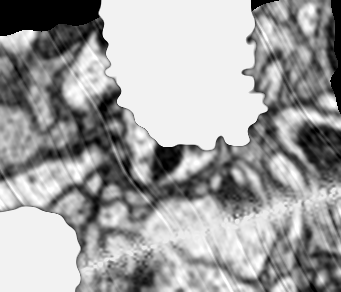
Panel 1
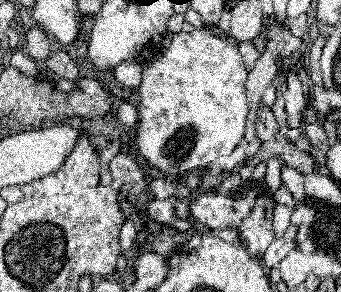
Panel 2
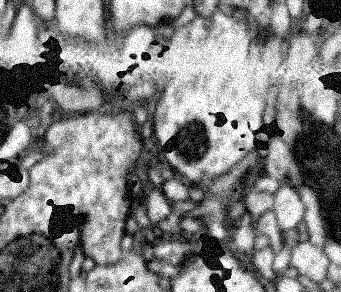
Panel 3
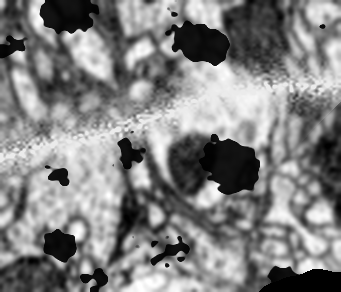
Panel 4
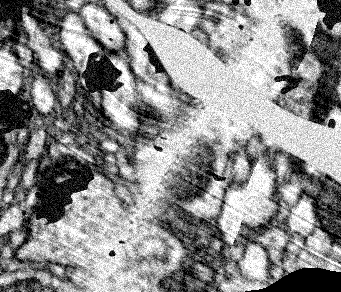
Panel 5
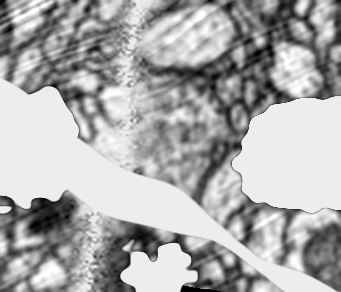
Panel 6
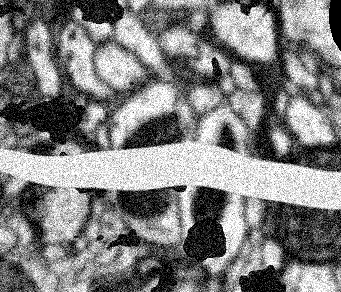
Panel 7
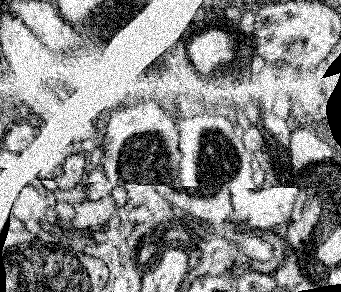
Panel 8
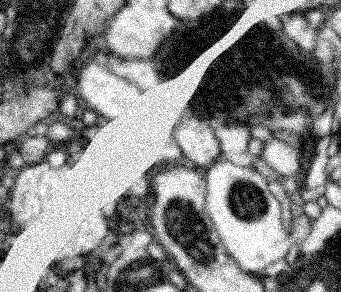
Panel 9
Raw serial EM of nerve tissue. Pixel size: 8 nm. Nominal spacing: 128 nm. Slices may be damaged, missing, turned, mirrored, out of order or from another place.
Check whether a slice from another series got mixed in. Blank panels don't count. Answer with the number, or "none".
6

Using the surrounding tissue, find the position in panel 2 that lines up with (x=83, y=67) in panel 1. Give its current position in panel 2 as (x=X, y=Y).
(x=105, y=31)

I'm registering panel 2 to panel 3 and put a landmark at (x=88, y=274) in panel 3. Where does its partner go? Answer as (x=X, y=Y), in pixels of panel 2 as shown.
(x=90, y=278)

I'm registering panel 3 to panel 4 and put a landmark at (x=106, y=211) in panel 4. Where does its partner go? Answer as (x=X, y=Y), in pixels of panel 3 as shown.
(x=108, y=202)

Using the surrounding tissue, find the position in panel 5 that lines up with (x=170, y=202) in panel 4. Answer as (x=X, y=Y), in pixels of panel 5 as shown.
(x=174, y=197)

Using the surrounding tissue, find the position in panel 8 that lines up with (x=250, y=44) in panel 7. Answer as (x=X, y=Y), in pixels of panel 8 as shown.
(x=220, y=58)

